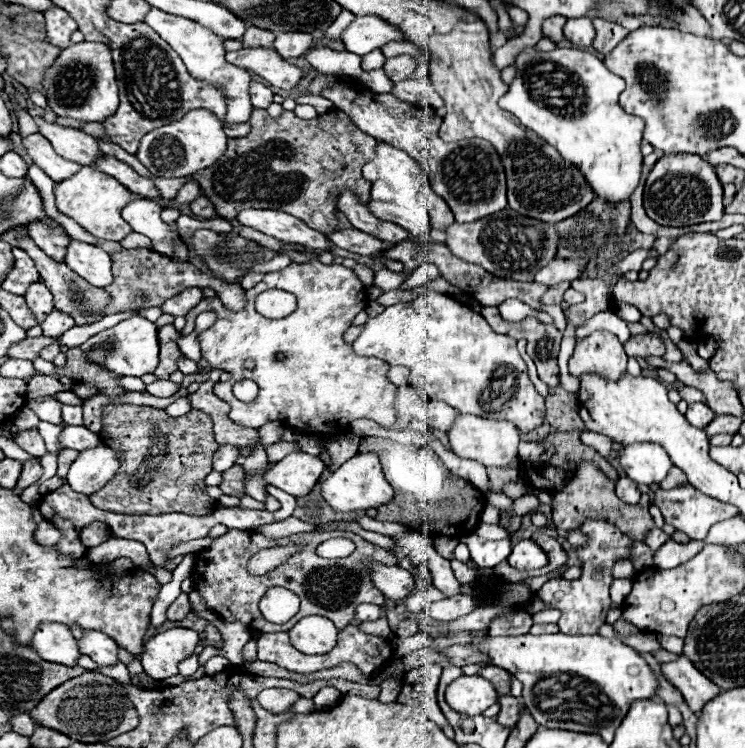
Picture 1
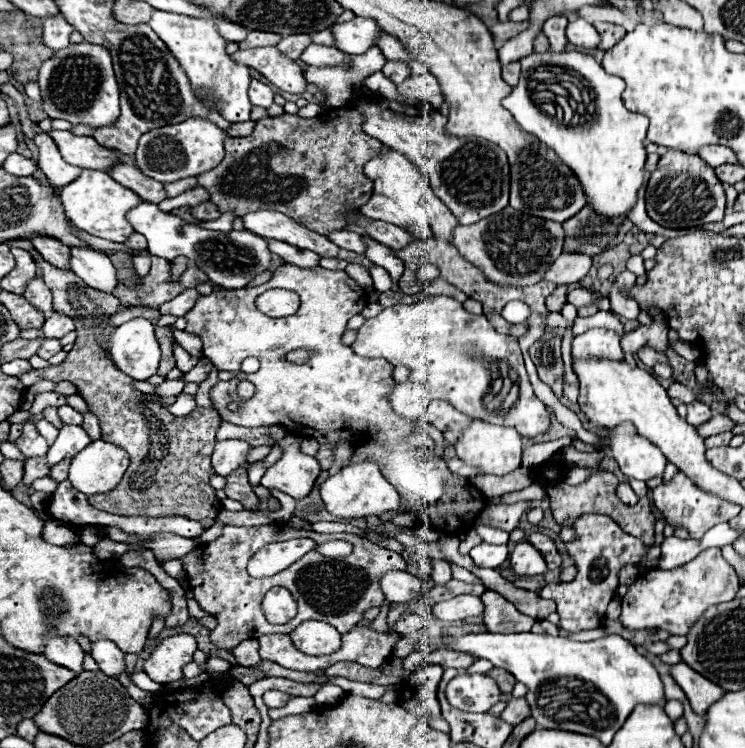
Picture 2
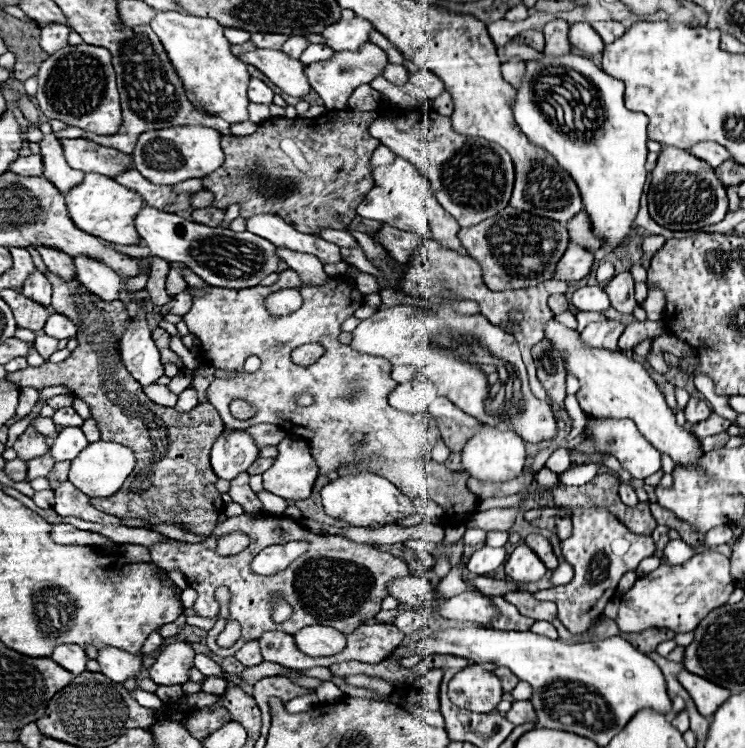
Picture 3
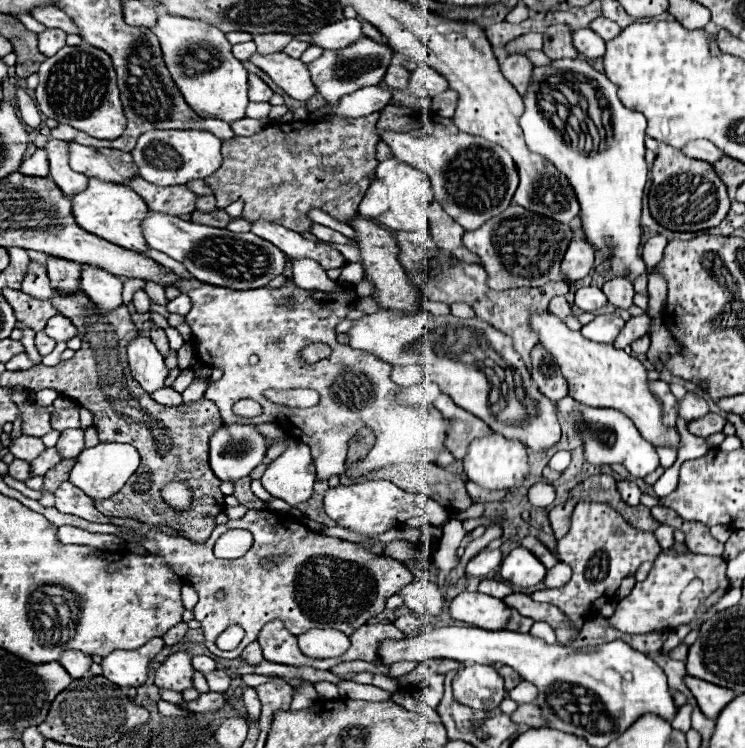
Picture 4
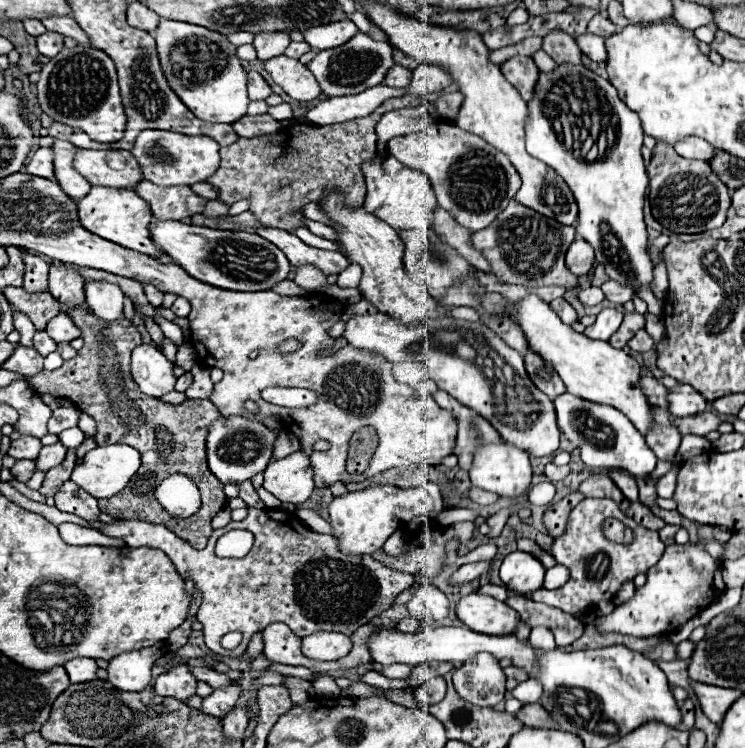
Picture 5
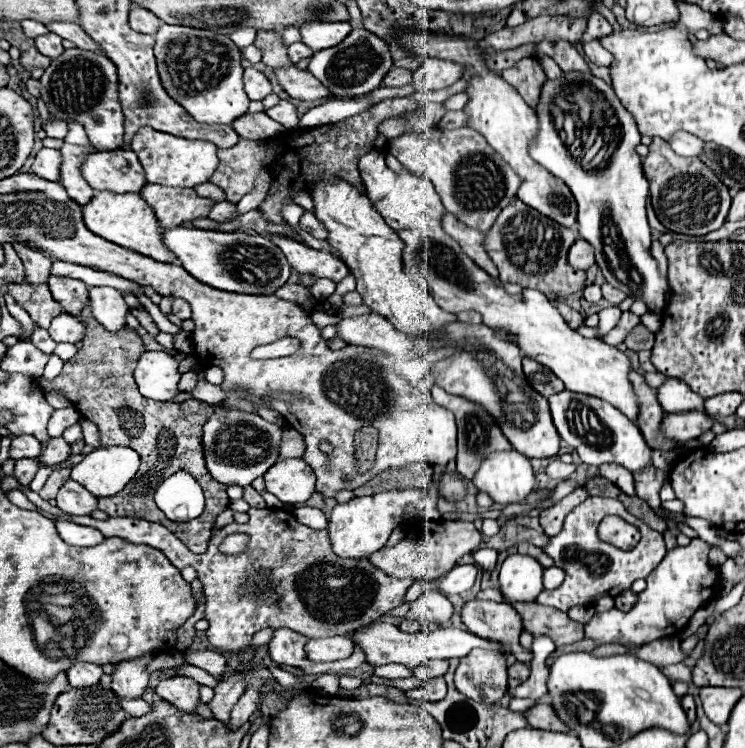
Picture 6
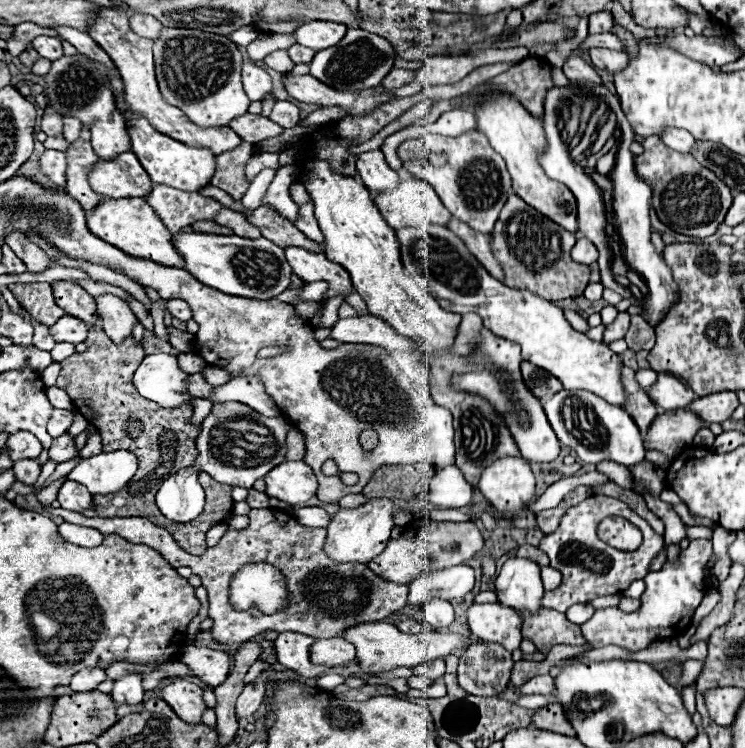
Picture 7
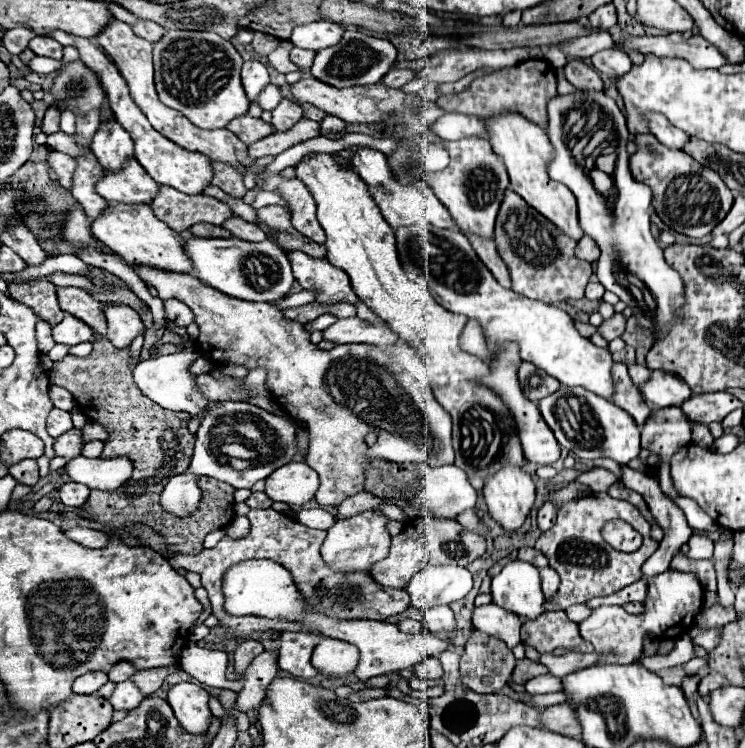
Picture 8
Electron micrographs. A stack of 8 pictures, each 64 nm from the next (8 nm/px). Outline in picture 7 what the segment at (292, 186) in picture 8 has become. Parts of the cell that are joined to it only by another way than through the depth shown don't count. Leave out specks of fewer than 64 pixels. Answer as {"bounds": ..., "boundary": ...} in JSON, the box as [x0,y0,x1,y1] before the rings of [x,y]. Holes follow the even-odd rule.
{"bounds":[294,204,324,242],"boundary":[[[312,204],[300,206],[300,214],[298,214],[298,220],[296,220],[294,224],[296,224],[296,228],[298,228],[300,232],[304,232],[310,240],[314,240],[314,242],[324,242],[324,234],[320,232],[318,222],[316,222],[316,218],[314,218],[314,206],[312,206]]]}

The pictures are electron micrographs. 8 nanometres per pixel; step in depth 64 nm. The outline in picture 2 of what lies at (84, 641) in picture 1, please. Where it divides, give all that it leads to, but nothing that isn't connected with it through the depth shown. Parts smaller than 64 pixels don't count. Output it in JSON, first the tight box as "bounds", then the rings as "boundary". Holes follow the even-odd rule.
{"bounds":[90,638,126,678],"boundary":[[[100,638],[100,640],[90,642],[90,656],[98,662],[100,670],[112,678],[116,678],[116,674],[126,670],[124,668],[124,654],[120,652],[120,648],[112,640]]]}

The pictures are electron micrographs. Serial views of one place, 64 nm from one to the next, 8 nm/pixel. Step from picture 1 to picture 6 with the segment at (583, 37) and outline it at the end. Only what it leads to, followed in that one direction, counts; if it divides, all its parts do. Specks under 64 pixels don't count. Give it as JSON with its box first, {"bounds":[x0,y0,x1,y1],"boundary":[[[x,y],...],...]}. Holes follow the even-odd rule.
{"bounds":[582,40,614,66],"boundary":[[[586,40],[586,42],[582,42],[582,48],[584,48],[584,54],[588,56],[588,60],[598,66],[610,66],[614,60],[610,56],[610,52],[606,52],[606,48],[602,48],[600,40]]]}

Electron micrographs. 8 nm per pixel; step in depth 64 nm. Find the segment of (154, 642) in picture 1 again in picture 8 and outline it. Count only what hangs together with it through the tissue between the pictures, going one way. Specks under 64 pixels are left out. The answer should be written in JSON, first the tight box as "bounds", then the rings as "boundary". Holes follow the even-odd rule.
{"bounds":[166,682,212,732],"boundary":[[[178,682],[168,690],[166,700],[186,732],[208,730],[212,714],[208,708],[208,692],[204,688],[190,682]]]}

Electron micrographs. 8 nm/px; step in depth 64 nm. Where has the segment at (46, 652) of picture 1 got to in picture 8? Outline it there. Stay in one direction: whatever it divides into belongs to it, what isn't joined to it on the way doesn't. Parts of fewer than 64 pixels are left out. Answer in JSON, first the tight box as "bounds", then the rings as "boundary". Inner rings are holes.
{"bounds":[72,672,108,694],"boundary":[[[86,672],[74,680],[72,692],[82,692],[82,694],[98,692],[98,688],[104,686],[106,682],[108,682],[108,676],[104,672]]]}

